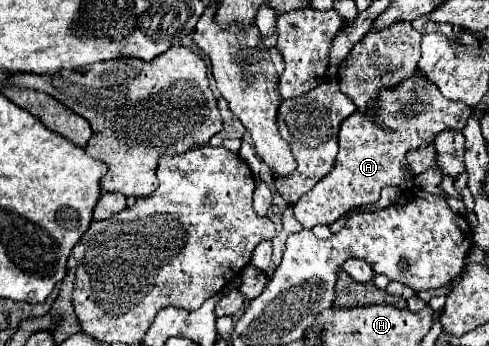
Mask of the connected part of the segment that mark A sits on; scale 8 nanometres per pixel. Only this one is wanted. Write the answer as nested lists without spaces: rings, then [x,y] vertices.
[[[420,71],[396,87],[380,89],[374,105],[370,107],[374,109],[354,111],[346,117],[346,121],[342,121],[338,131],[338,155],[332,171],[292,205],[294,217],[302,223],[302,227],[312,229],[318,223],[330,225],[352,207],[376,203],[380,189],[386,185],[414,185],[416,173],[410,169],[406,153],[430,145],[444,129],[460,131],[472,113],[470,105],[446,99]]]

